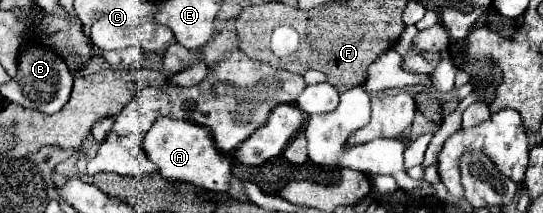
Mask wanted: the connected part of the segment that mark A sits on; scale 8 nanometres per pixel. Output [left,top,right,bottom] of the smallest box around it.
[145,117,231,191]

